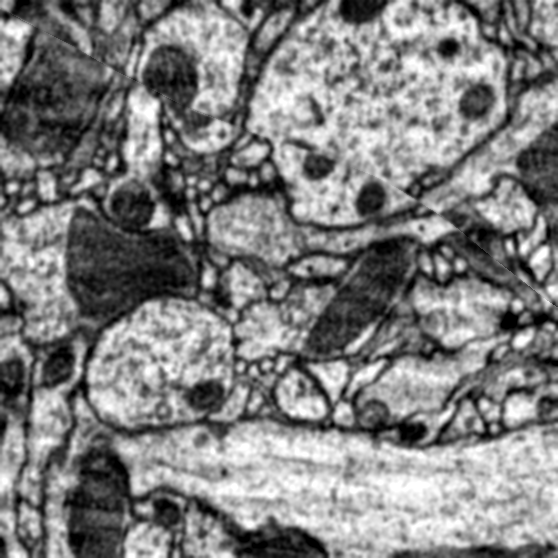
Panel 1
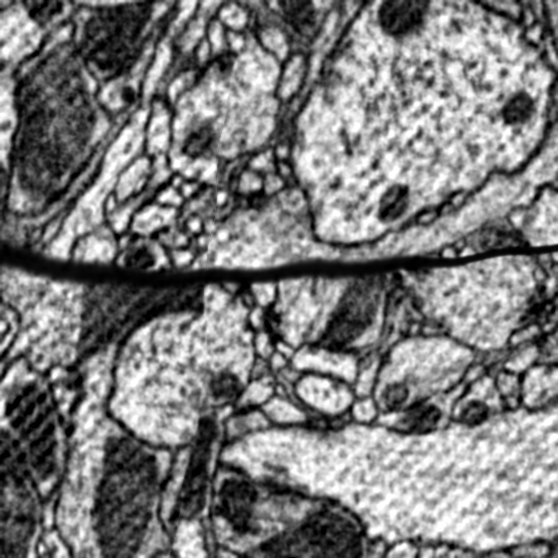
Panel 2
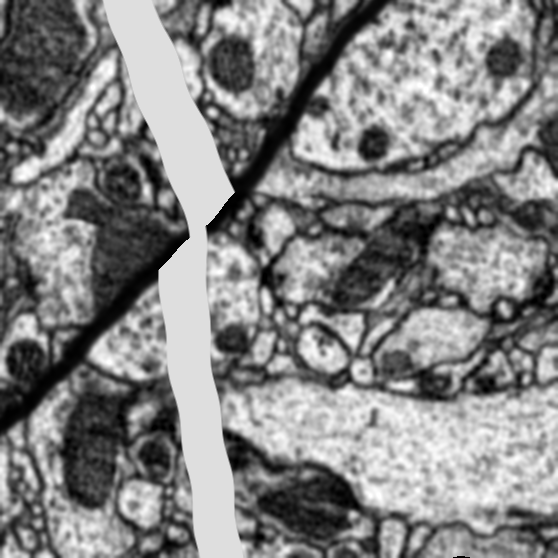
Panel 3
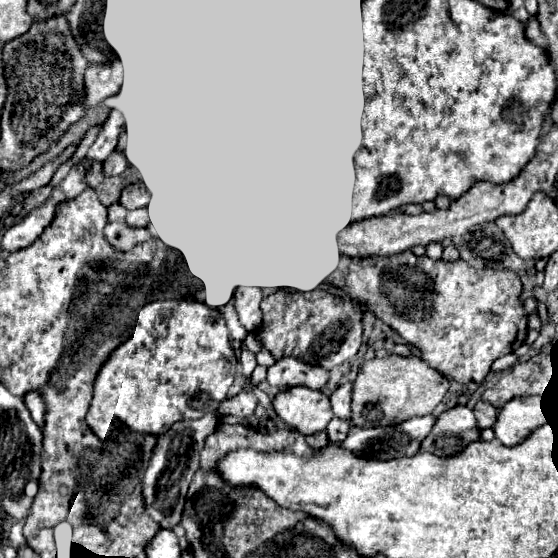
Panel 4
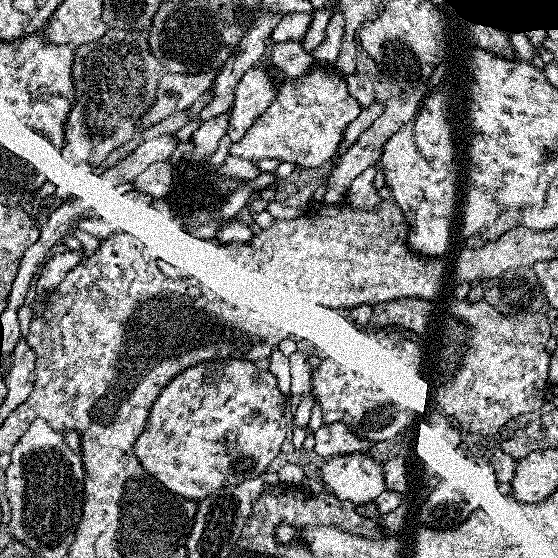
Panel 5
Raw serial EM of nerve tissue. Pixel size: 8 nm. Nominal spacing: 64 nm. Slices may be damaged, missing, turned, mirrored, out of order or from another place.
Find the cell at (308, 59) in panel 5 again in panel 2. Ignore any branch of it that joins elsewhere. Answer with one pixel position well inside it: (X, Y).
(203, 57)

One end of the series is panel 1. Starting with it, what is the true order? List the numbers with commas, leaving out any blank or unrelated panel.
1, 3, 2, 4, 5

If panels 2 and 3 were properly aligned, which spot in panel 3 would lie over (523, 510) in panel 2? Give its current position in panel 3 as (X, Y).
(529, 489)

